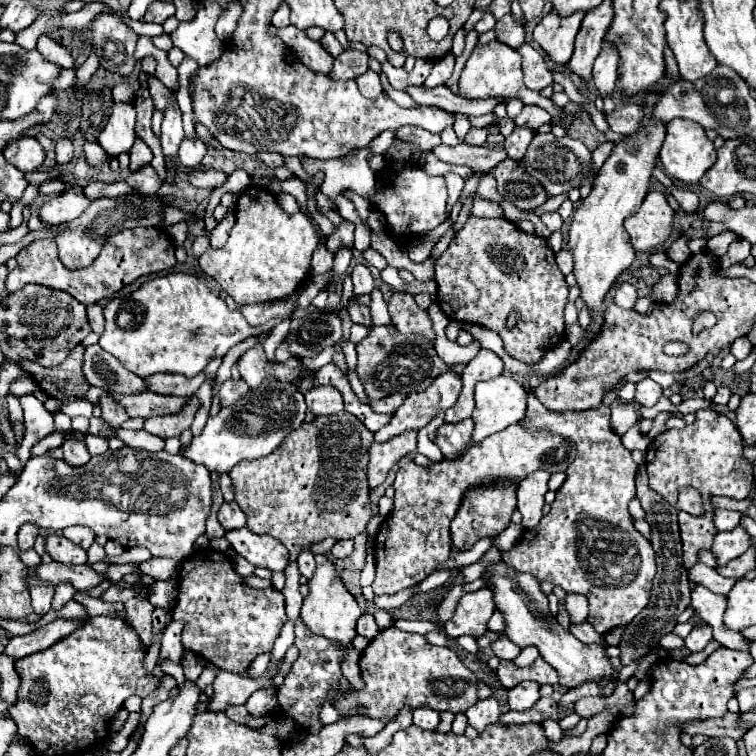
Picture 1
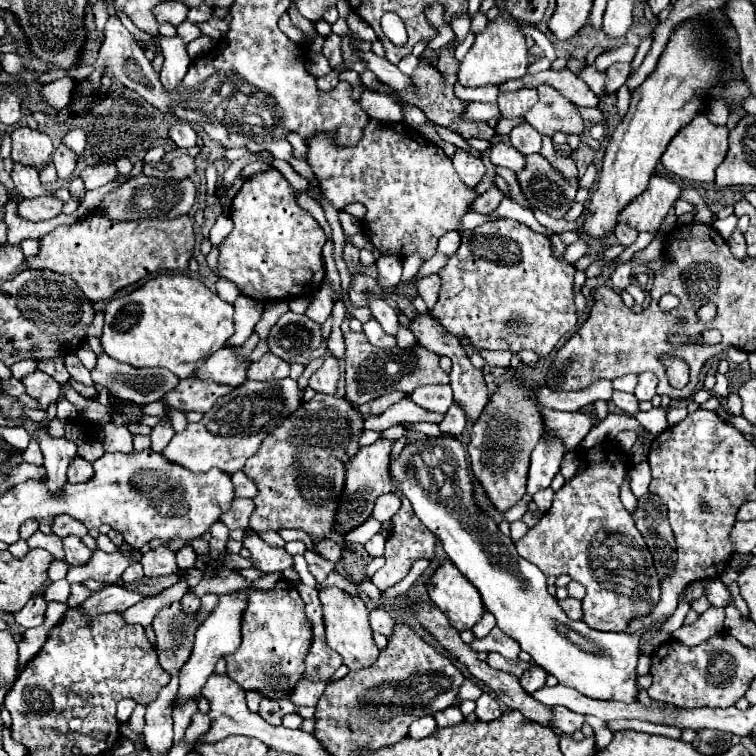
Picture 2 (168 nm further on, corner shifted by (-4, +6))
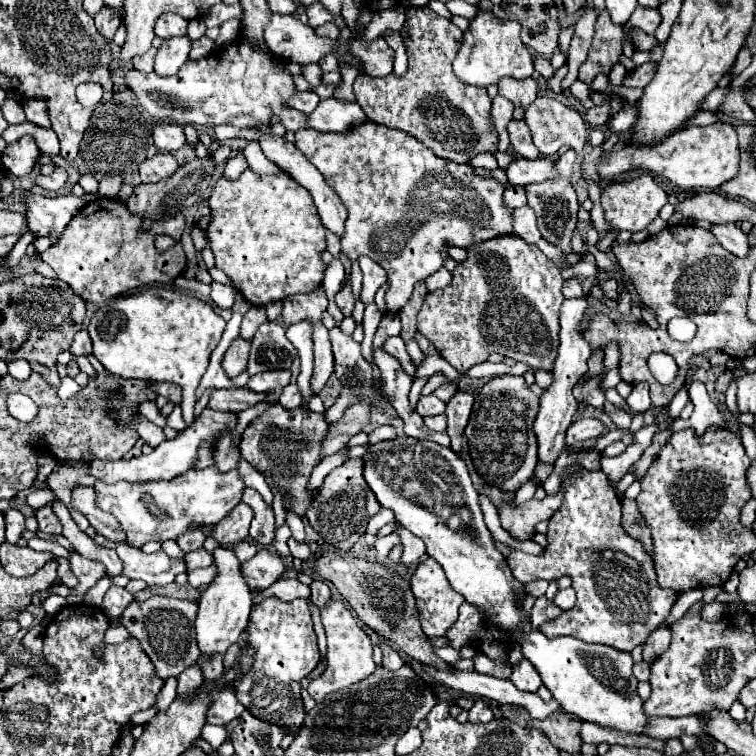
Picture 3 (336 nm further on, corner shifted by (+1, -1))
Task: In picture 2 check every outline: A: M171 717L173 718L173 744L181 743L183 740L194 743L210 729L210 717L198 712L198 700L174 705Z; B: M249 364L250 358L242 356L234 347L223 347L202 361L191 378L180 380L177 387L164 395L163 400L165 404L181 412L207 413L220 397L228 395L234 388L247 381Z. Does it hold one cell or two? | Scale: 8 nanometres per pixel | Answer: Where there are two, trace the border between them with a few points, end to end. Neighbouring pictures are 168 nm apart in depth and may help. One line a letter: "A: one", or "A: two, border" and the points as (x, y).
A: two, border (197, 712), (190, 718), (183, 735), (184, 739)
B: two, border (192, 376), (212, 379), (235, 387)

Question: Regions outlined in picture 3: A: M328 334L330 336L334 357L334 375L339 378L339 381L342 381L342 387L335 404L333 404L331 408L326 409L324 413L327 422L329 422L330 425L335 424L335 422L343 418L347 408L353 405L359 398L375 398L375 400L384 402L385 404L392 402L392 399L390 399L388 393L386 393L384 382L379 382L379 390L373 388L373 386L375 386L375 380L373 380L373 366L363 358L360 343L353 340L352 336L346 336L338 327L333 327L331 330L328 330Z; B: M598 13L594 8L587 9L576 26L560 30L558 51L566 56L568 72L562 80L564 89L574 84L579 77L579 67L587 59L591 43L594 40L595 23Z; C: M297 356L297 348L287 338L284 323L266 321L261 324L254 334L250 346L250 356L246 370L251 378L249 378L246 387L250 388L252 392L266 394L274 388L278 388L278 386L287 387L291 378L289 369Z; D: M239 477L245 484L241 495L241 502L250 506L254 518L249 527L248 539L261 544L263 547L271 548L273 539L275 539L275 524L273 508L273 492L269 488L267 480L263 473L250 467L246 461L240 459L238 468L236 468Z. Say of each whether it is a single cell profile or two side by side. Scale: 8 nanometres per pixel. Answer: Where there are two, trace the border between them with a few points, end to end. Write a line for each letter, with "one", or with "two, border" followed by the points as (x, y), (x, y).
A: one
B: two, border (574, 27), (569, 42), (566, 56)
C: two, border (288, 370), (268, 369), (251, 375)
D: two, border (246, 487), (252, 487), (270, 505)

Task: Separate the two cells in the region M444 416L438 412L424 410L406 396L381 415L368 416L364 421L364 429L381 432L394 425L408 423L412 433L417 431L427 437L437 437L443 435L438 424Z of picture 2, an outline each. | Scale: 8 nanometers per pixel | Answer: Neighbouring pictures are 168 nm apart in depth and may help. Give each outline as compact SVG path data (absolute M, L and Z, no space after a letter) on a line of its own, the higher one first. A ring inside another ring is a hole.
M406 396L381 415L368 416L364 421L364 429L381 432L402 423L408 423L409 425L419 422L439 424L444 416L444 414L438 412L424 410L417 403L411 401L409 396Z
M419 422L416 424L410 425L410 431L424 433L427 437L437 437L439 435L443 435L441 430L438 427L439 425L436 423L430 422Z

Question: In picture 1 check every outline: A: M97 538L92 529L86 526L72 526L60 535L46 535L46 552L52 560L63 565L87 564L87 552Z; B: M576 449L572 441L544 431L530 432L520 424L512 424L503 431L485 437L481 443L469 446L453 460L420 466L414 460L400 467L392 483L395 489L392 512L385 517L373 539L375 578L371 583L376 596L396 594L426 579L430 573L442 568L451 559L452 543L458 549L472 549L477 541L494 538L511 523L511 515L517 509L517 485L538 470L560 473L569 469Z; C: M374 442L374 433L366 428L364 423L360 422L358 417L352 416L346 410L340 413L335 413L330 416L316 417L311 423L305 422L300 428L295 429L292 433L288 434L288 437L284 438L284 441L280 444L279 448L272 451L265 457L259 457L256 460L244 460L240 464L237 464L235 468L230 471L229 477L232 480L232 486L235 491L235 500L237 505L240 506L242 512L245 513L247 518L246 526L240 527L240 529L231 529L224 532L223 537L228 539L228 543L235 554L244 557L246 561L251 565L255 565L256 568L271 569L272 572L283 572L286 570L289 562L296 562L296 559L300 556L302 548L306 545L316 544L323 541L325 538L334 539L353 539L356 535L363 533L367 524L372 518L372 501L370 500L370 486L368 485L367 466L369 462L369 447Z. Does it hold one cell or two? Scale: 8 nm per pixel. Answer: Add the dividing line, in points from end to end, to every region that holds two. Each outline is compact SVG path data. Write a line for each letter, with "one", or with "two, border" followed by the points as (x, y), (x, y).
A: two, border (61, 535), (74, 543), (86, 550)
B: two, border (516, 486), (511, 481), (501, 480), (472, 488), (460, 501), (449, 525), (453, 542)
C: two, border (245, 527), (253, 532), (266, 533), (279, 540), (288, 551), (289, 561)

